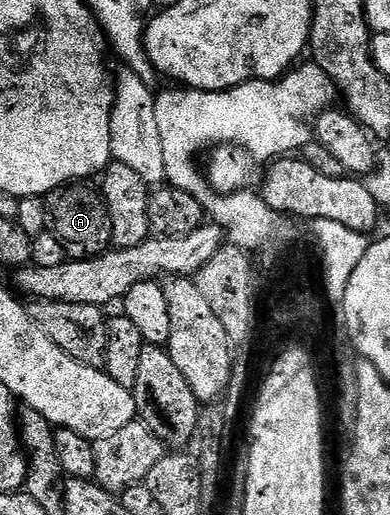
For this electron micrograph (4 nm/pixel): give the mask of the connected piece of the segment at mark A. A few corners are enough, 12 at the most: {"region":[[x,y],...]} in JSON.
{"region":[[81,181],[44,196],[45,230],[70,260],[110,250],[100,190]]}

